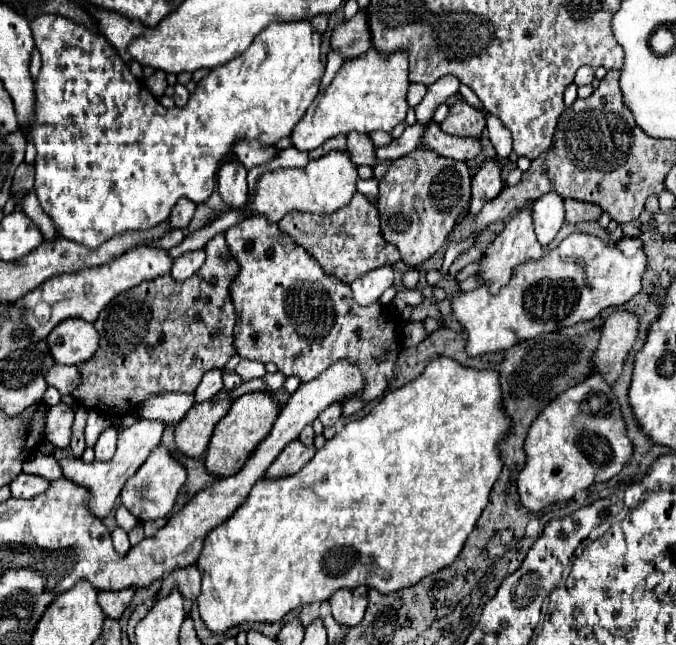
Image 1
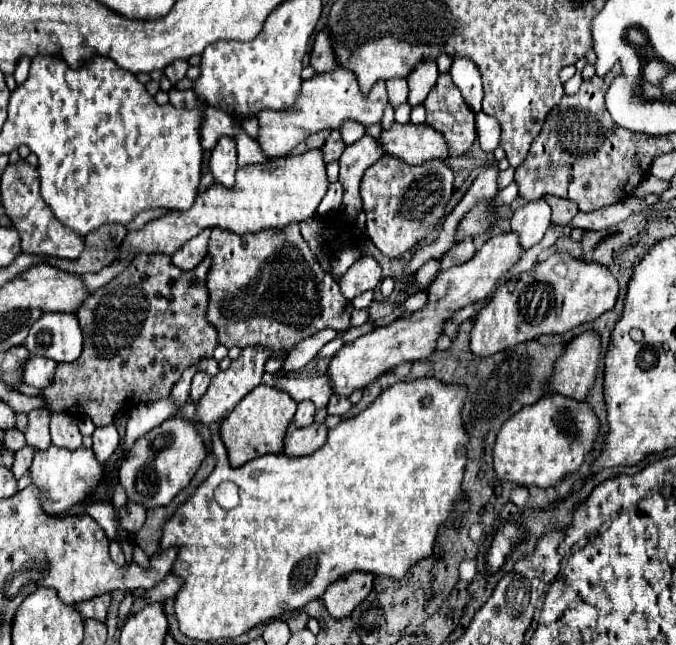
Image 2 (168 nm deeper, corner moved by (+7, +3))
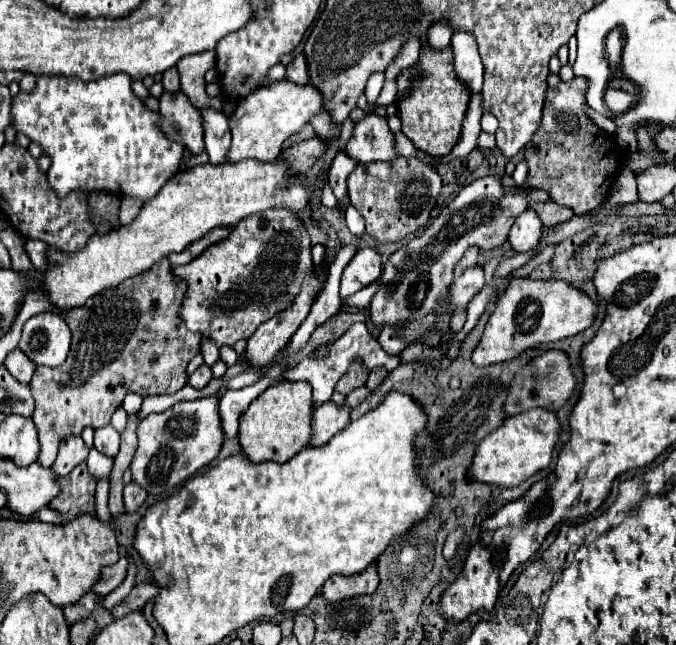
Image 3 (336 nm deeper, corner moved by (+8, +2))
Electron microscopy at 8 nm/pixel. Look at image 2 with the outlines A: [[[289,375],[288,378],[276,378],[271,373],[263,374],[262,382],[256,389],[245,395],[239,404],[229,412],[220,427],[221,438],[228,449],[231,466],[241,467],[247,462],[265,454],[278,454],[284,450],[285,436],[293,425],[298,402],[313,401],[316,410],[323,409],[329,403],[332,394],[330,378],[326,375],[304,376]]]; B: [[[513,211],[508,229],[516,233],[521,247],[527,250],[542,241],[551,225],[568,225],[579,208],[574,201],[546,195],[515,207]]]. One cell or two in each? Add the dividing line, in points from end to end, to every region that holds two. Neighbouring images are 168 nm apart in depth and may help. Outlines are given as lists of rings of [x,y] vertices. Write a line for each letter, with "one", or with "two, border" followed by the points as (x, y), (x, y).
A: two, border (261, 382), (285, 390), (297, 402)
B: two, border (542, 198), (550, 208), (550, 220), (553, 224)

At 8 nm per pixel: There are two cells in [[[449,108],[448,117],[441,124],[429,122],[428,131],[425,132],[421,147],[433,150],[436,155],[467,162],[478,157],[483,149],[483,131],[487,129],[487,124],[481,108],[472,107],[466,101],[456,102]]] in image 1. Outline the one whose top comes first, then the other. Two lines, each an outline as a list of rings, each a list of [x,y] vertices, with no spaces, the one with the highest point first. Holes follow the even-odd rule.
[[[466,101],[456,102],[449,108],[448,117],[439,124],[442,132],[451,136],[481,137],[487,124],[481,108],[472,107]]]
[[[429,122],[421,147],[433,150],[436,155],[467,162],[478,157],[483,149],[483,137],[451,136],[442,132],[439,124]]]

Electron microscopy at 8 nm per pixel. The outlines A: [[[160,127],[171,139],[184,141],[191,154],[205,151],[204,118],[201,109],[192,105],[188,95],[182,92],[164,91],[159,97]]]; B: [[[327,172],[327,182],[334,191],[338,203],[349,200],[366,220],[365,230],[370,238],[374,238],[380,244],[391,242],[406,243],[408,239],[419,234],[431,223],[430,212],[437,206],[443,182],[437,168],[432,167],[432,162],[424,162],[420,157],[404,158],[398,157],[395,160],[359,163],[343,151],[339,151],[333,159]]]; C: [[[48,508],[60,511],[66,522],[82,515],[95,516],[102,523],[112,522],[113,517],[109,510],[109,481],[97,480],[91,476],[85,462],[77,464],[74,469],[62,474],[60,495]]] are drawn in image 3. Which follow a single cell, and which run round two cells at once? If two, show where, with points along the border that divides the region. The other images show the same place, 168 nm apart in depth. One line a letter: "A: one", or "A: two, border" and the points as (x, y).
A: one
B: two, border (359, 163), (346, 180), (348, 199)
C: two, border (97, 480), (94, 494), (96, 516)

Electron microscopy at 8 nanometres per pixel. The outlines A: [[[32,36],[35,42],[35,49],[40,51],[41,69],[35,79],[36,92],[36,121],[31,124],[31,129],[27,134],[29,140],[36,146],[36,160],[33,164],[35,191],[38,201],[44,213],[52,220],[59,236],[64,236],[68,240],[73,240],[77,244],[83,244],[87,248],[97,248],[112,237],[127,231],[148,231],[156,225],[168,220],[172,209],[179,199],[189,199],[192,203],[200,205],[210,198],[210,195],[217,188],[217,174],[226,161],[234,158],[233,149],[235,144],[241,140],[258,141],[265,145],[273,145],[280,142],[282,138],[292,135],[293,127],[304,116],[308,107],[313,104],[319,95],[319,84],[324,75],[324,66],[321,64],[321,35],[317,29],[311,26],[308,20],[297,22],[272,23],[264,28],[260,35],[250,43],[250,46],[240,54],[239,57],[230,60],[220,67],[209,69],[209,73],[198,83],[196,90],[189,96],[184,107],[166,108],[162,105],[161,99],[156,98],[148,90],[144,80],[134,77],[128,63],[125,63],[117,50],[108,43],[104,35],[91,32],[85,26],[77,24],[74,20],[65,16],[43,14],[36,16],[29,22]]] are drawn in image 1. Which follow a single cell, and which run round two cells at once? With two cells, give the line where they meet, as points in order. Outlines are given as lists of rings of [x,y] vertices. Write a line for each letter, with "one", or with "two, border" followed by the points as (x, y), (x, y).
A: one

